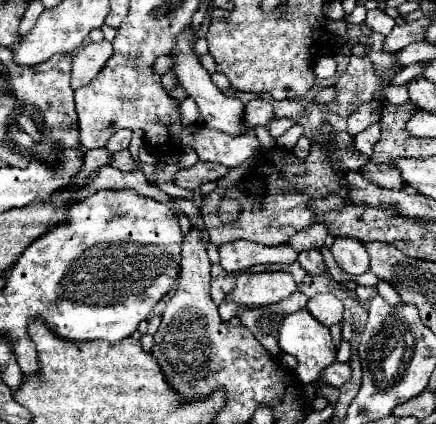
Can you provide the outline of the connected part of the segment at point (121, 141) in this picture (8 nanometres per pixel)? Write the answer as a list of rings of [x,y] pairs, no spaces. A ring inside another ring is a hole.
[[[119,129],[111,135],[111,139],[107,141],[107,149],[109,151],[119,151],[119,149],[127,149],[129,147],[129,141],[131,141],[131,131],[129,129]]]

